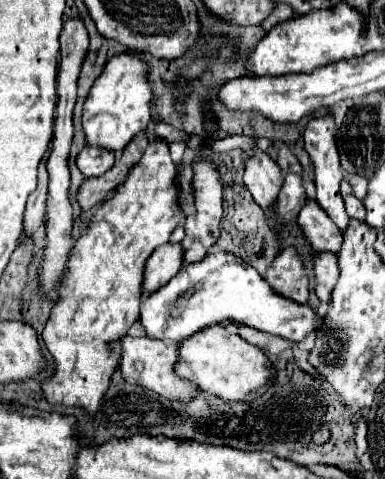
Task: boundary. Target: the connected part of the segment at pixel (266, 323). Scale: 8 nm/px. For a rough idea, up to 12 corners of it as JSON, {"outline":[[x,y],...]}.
{"outline":[[219,249],[141,305],[147,337],[221,321],[299,343],[321,327],[253,265]]}

